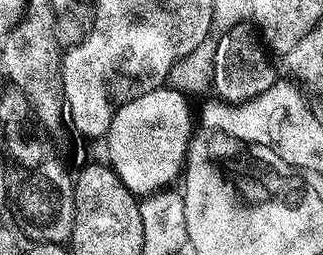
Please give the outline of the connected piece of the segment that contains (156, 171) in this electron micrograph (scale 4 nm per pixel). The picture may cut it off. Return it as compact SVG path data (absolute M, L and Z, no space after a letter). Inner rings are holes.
M159 88L128 100L112 116L104 143L108 165L135 196L147 196L171 185L173 178L183 173L186 149L190 146L192 121L187 95L171 88Z

